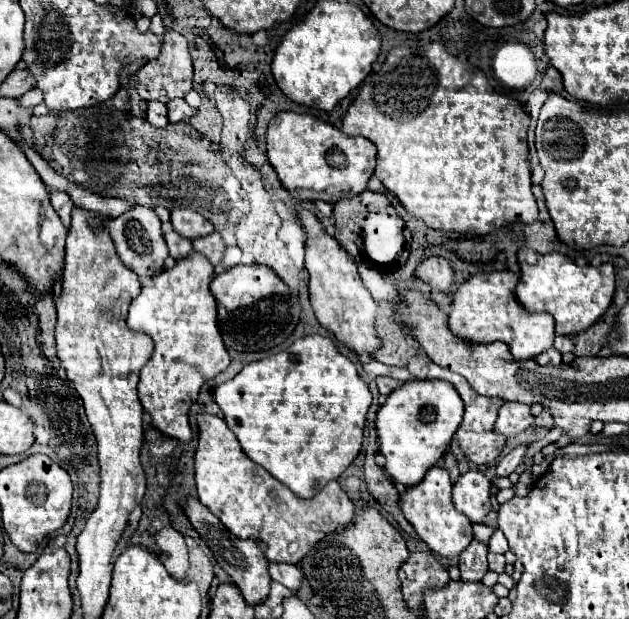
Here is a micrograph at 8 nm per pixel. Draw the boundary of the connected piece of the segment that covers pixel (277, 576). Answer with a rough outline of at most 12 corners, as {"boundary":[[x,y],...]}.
{"boundary":[[269,562],[273,580],[291,588],[301,584],[301,570],[295,564]]}

